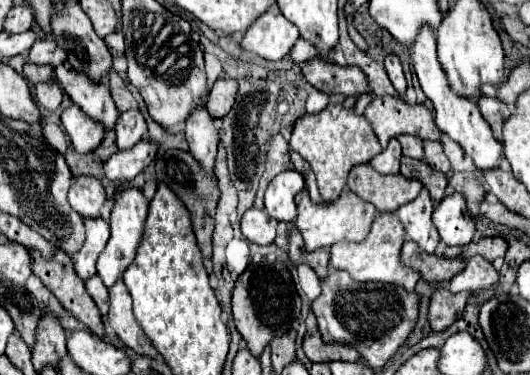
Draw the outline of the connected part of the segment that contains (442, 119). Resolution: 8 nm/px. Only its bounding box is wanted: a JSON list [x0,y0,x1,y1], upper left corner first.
[412,28,504,174]

